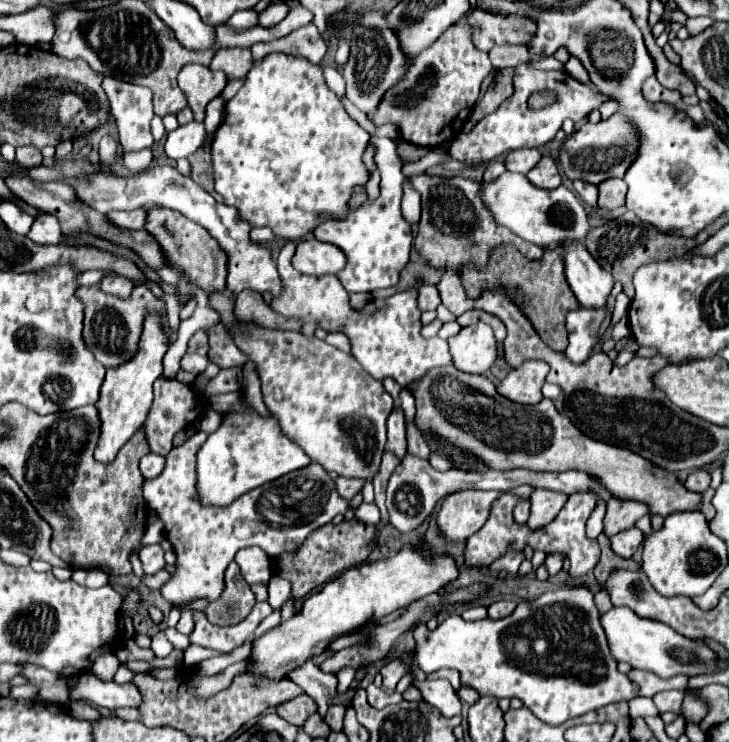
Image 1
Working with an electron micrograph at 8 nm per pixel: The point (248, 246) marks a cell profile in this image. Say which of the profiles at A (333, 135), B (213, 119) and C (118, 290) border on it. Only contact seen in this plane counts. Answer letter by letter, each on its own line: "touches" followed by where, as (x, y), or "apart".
A: touches (239, 213)
B: apart
C: apart

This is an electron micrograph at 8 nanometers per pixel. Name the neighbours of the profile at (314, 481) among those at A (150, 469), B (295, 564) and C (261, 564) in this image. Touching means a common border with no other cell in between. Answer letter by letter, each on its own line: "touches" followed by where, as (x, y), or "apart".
A: touches (160, 471)
B: touches (302, 542)
C: touches (259, 547)

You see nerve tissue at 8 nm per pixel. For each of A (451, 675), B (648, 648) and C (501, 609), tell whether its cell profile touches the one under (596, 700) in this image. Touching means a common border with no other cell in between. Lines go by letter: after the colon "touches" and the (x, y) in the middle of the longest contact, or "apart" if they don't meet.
A: touches (449, 667)
B: touches (606, 639)
C: touches (503, 616)

